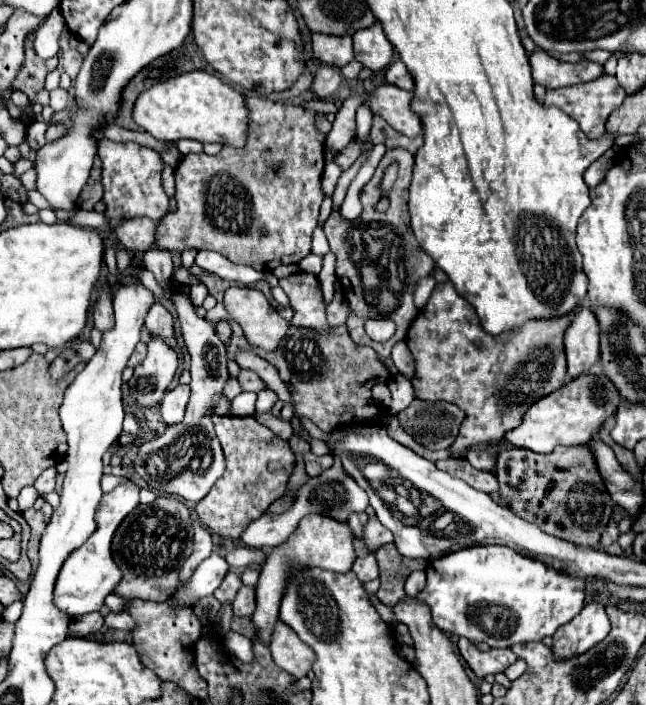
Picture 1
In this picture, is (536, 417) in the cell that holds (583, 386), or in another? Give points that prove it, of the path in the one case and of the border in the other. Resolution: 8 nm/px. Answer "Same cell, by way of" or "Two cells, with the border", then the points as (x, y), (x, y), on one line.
Same cell, by way of (580, 408), (560, 419)

